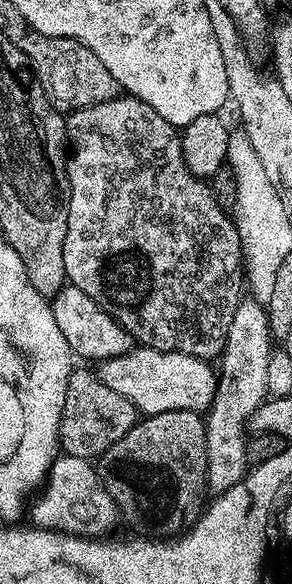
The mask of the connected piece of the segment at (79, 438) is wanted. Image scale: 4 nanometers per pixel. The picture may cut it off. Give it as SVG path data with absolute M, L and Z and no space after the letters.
M73 370L66 386L66 406L62 406L60 452L83 460L99 458L137 422L138 413L135 406L122 398L122 394L114 394L114 390L102 383L95 371Z

